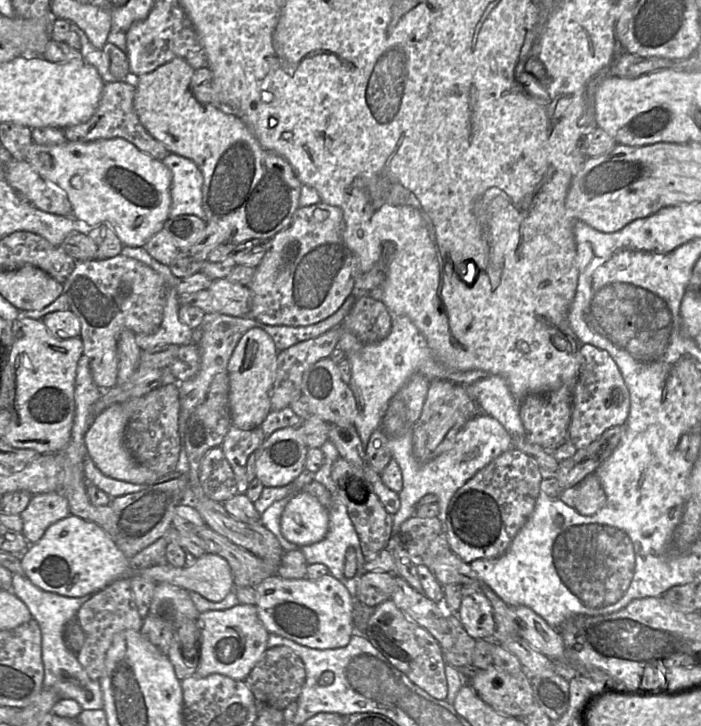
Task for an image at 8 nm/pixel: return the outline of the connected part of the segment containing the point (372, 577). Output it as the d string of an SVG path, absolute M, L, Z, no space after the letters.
M368 572L357 584L356 599L369 607L375 607L391 599L395 591L396 574Z

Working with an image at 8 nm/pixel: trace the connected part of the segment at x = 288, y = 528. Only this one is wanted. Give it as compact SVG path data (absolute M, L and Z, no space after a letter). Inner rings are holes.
M298 491L285 506L280 526L289 542L298 546L312 545L326 537L329 512L315 496Z

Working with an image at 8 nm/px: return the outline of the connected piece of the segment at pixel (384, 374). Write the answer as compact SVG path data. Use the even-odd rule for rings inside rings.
M406 316L392 319L391 330L386 338L376 343L364 344L359 351L349 353L346 357L351 365L351 379L348 385L357 405L354 426L364 449L372 433L381 427L389 401L414 374L422 374L427 379L437 377L455 384L472 384L488 376L480 370L458 371L441 363L434 356L424 336Z

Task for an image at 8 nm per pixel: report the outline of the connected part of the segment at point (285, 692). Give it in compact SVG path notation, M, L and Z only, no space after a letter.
M286 646L268 648L244 680L258 703L284 710L300 696L306 681L305 665L301 658Z

